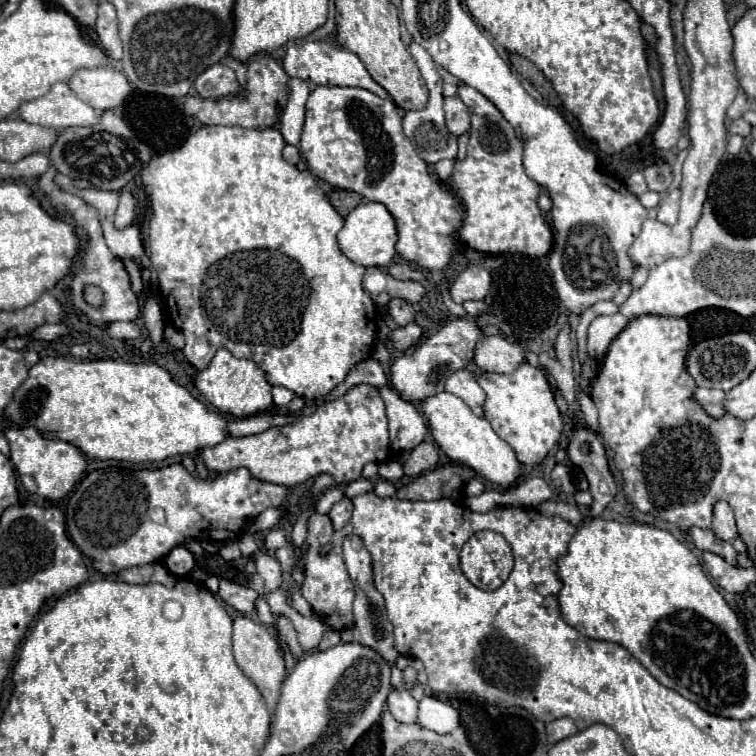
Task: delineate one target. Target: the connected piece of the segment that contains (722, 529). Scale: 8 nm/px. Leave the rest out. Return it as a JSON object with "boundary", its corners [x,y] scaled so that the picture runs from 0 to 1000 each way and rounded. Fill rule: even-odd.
{"boundary":[[[951,663],[946,668],[946,684],[943,684],[940,702],[948,713],[956,713],[956,716],[970,716],[978,708],[970,676],[959,663]]]}

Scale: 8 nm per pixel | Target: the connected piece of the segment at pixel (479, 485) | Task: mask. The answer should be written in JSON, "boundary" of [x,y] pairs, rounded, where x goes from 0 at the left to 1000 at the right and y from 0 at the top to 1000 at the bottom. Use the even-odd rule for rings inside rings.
{"boundary":[[[628,631],[628,634],[623,634],[623,636],[612,644],[612,649],[615,649],[618,657],[631,657],[631,655],[636,655],[636,652],[642,649],[642,642],[639,642],[639,636],[636,636],[634,631]]]}

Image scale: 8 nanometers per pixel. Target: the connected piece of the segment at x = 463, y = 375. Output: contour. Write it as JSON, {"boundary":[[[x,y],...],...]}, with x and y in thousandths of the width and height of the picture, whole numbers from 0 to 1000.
{"boundary":[[[612,488],[612,491],[599,493],[597,501],[591,501],[591,507],[589,507],[589,517],[610,525],[628,549],[639,552],[639,536],[642,536],[644,520],[634,512],[634,507],[628,504],[623,491]]]}

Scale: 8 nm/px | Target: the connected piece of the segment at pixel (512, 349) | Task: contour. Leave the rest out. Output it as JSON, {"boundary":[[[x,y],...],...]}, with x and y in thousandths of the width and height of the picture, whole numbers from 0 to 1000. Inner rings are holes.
{"boundary":[[[644,446],[628,462],[631,485],[644,493],[676,496],[687,483],[694,480],[694,462],[689,454],[673,451],[668,446]]]}

